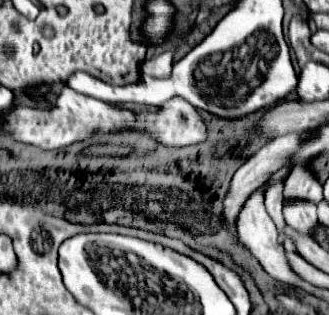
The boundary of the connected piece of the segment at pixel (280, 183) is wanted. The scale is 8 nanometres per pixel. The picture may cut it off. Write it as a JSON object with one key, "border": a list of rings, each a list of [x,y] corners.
{"border":[[[284,167],[276,175],[272,175],[270,187],[266,189],[266,201],[264,201],[266,211],[272,217],[272,221],[276,223],[280,235],[284,235],[284,227],[286,227],[286,221],[284,221],[284,215],[282,215],[282,187],[284,187],[286,177],[288,177],[288,167]]]}

